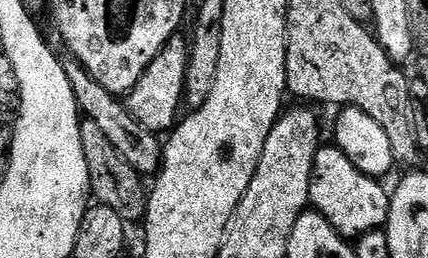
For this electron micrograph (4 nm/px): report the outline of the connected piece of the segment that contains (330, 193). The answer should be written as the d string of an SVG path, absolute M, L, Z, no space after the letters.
M324 144L314 160L308 200L311 209L322 215L343 238L355 240L371 230L387 227L390 194L380 185L377 179L358 172L335 144Z

